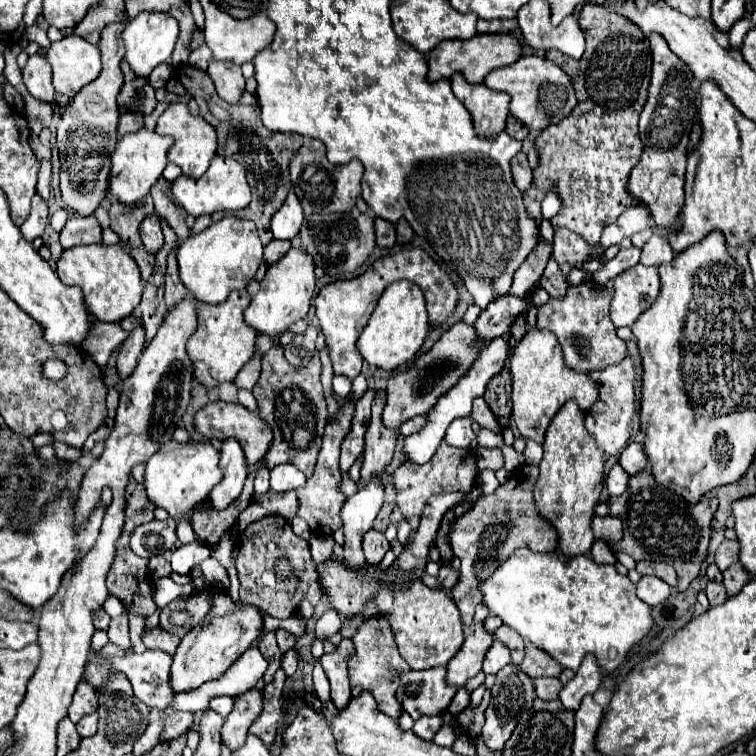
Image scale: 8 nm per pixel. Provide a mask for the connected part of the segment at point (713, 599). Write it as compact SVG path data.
M708 582L706 586L706 596L710 600L710 606L718 606L718 604L724 604L726 600L726 590L720 582Z

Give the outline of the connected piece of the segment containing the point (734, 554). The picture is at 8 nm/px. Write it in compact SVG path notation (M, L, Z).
M724 540L716 550L716 566L724 572L730 564L738 562L738 540Z

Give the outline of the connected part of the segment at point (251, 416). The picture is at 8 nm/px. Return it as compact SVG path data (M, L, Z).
M230 402L208 404L196 414L194 424L196 424L196 430L210 440L226 440L226 438L240 440L240 444L246 452L248 466L258 464L268 454L268 450L272 446L272 428L268 424L264 424L264 420L258 414L246 410L242 404L230 404Z

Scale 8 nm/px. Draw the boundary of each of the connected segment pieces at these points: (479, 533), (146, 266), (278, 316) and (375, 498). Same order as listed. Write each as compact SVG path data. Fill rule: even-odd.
M524 464L514 470L506 484L488 496L480 496L474 508L462 514L450 532L450 546L454 554L462 560L460 582L452 588L452 600L456 602L462 624L468 628L474 620L474 608L482 604L482 594L478 584L492 576L492 572L504 564L516 548L530 548L532 552L552 552L556 550L556 530L536 514L532 488L538 480L538 466Z
M130 248L130 254L136 260L136 264L140 266L142 280L146 282L152 276L152 270L154 270L154 254L144 250L144 248Z
M290 248L280 260L268 266L264 280L260 282L260 290L252 298L250 306L244 310L244 320L260 334L280 336L288 330L290 324L302 320L308 314L310 300L316 288L314 276L314 258L302 248Z
M372 476L354 496L350 496L342 510L340 518L344 522L344 562L348 568L364 568L366 558L362 552L362 536L372 528L376 514L382 508L384 500L384 482L382 476Z

